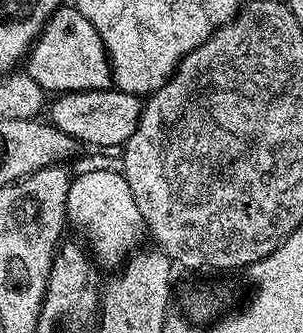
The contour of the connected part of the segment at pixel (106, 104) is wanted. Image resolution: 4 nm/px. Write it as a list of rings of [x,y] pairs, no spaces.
[[[115,87],[62,93],[53,98],[46,109],[47,120],[51,121],[54,127],[76,137],[79,142],[97,145],[97,150],[100,151],[123,146],[124,142],[130,139],[140,113],[144,110],[144,101],[137,94],[127,93]]]

